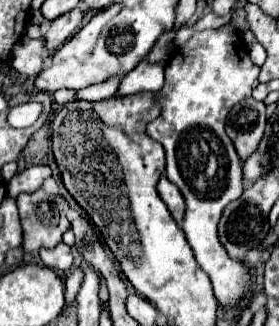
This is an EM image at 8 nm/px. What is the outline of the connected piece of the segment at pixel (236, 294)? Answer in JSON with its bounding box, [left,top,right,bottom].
[147,26,259,306]

